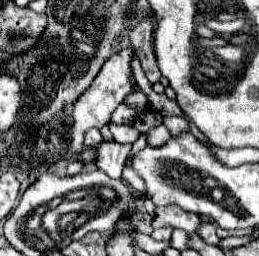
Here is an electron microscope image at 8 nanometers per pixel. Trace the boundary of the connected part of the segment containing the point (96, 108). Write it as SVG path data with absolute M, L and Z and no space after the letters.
M122 49L118 53L114 53L110 59L106 59L106 63L102 65L100 73L94 77L94 81L90 83L90 87L74 101L74 123L72 123L72 141L70 141L70 151L72 155L80 155L84 149L84 133L92 127L104 127L110 121L112 111L122 103L122 99L126 97L126 91L130 91L130 77L132 77L132 69L130 69L130 59L134 55L134 49Z

